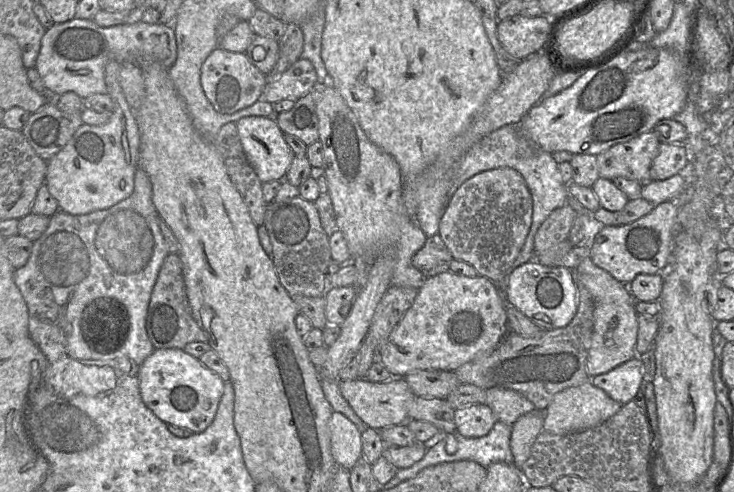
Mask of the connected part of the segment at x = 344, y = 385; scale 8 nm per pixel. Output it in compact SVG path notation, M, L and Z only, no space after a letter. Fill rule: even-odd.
M391 377L382 382L373 382L367 378L339 379L339 387L341 394L358 417L365 425L374 429L405 423L408 420L408 408L416 397L403 377Z

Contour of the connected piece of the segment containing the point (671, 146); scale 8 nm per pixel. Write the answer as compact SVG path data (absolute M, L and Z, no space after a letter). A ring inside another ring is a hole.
M660 142L650 168L652 180L664 180L688 169L689 151L683 143Z

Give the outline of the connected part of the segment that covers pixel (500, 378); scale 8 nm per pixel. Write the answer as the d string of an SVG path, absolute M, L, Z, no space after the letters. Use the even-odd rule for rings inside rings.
M579 285L577 305L576 315L563 328L541 329L533 337L508 330L493 349L454 371L460 384L475 385L485 391L494 387L514 390L531 401L537 410L545 411L557 393L590 381L586 360L593 332L593 300Z

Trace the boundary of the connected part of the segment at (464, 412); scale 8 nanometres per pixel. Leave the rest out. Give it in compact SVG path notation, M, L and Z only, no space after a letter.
M476 403L455 410L457 431L464 437L483 437L498 421L492 409L483 403Z

